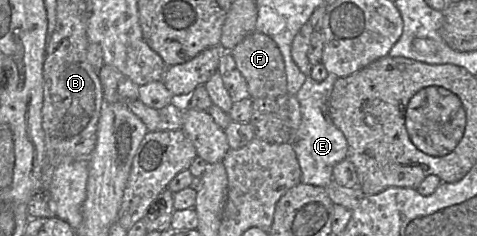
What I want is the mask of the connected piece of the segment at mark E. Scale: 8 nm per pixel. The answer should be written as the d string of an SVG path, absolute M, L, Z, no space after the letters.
M328 74L326 79L317 82L306 77L296 94L301 108L301 123L294 133L292 145L301 169L301 183L304 184L326 187L333 181L334 166L347 159L347 141L329 113L329 97L337 78Z

